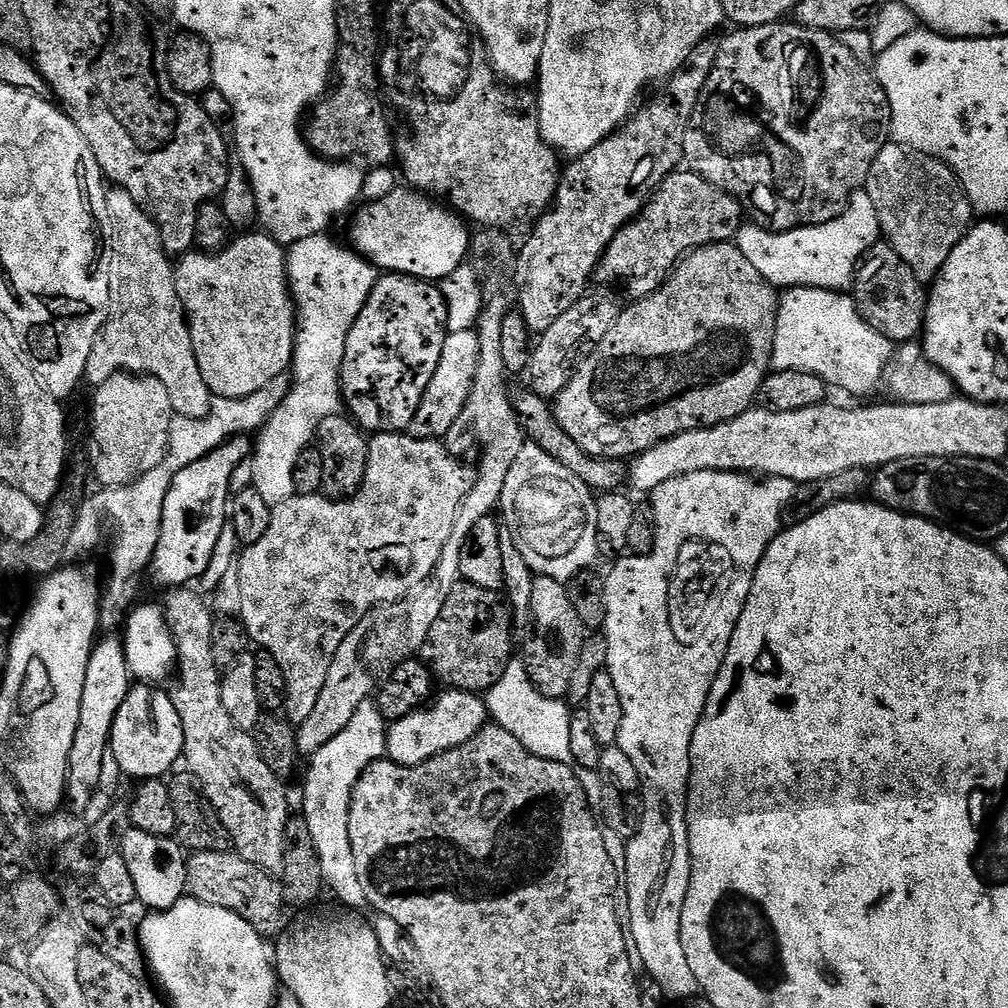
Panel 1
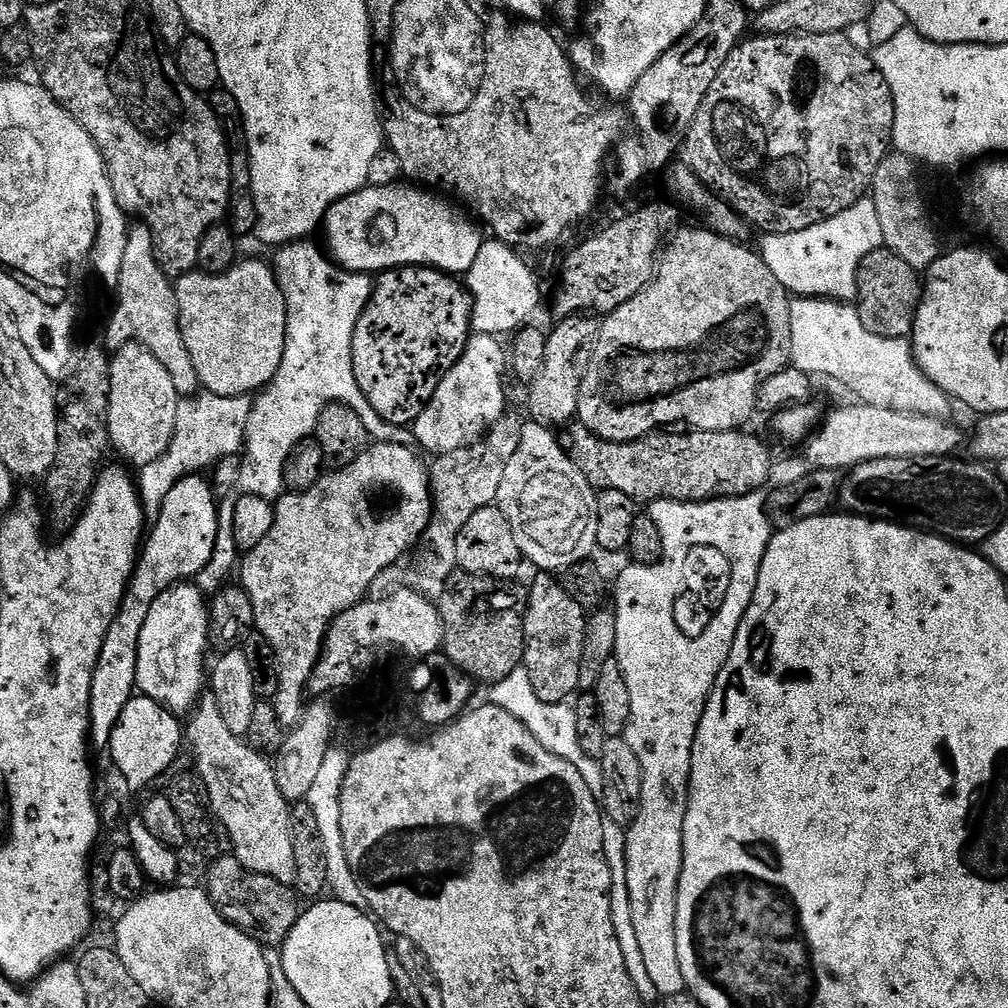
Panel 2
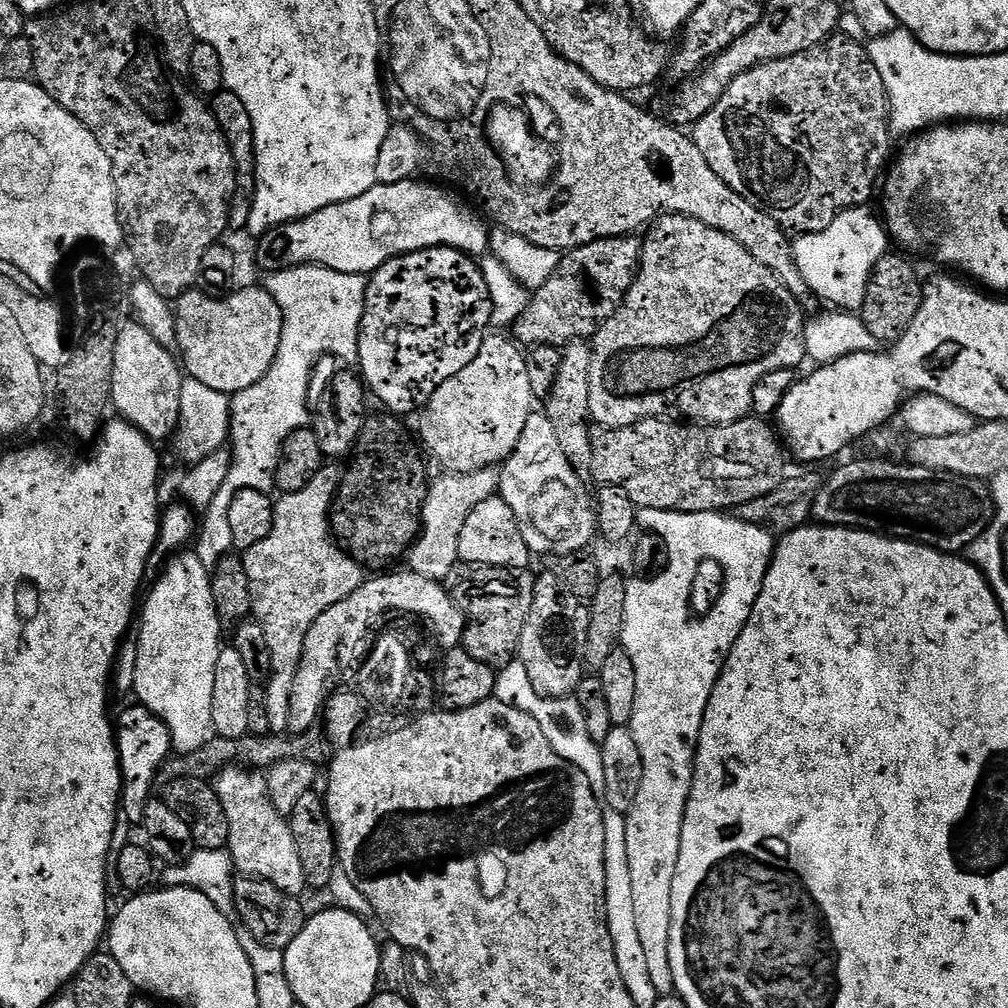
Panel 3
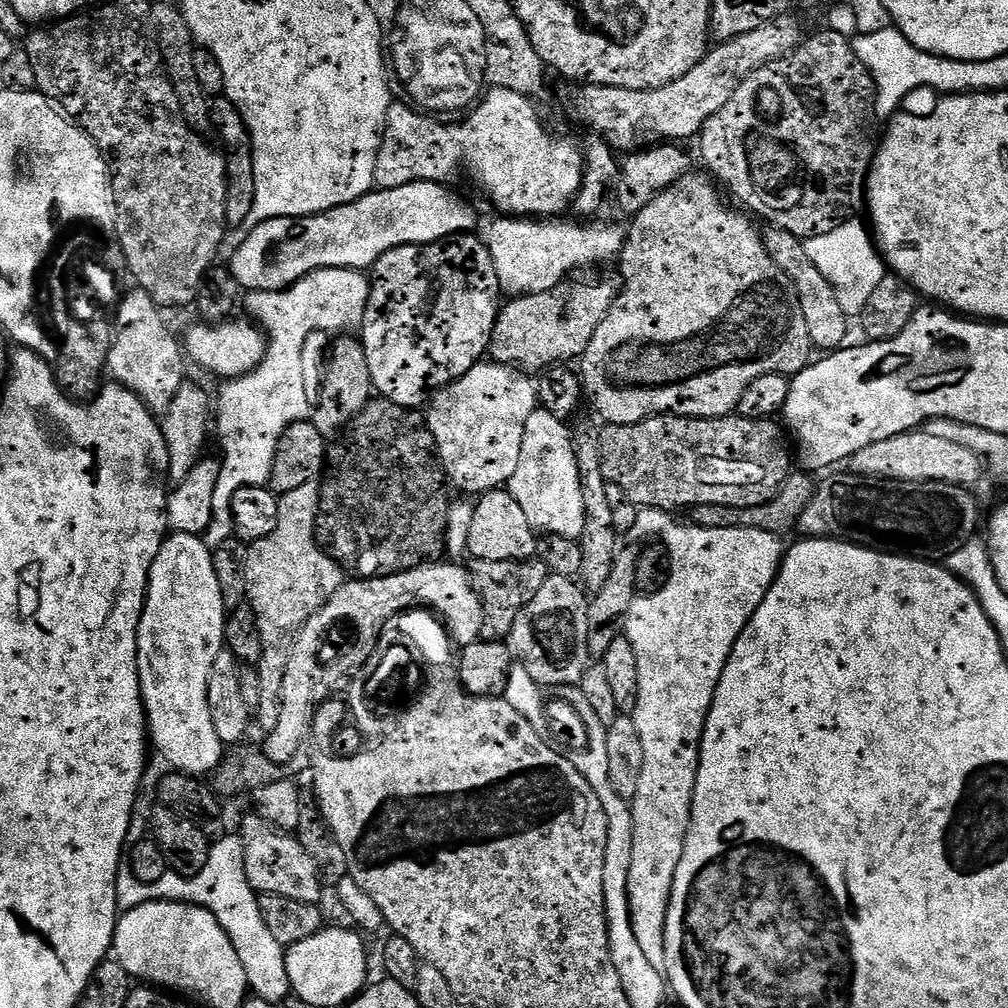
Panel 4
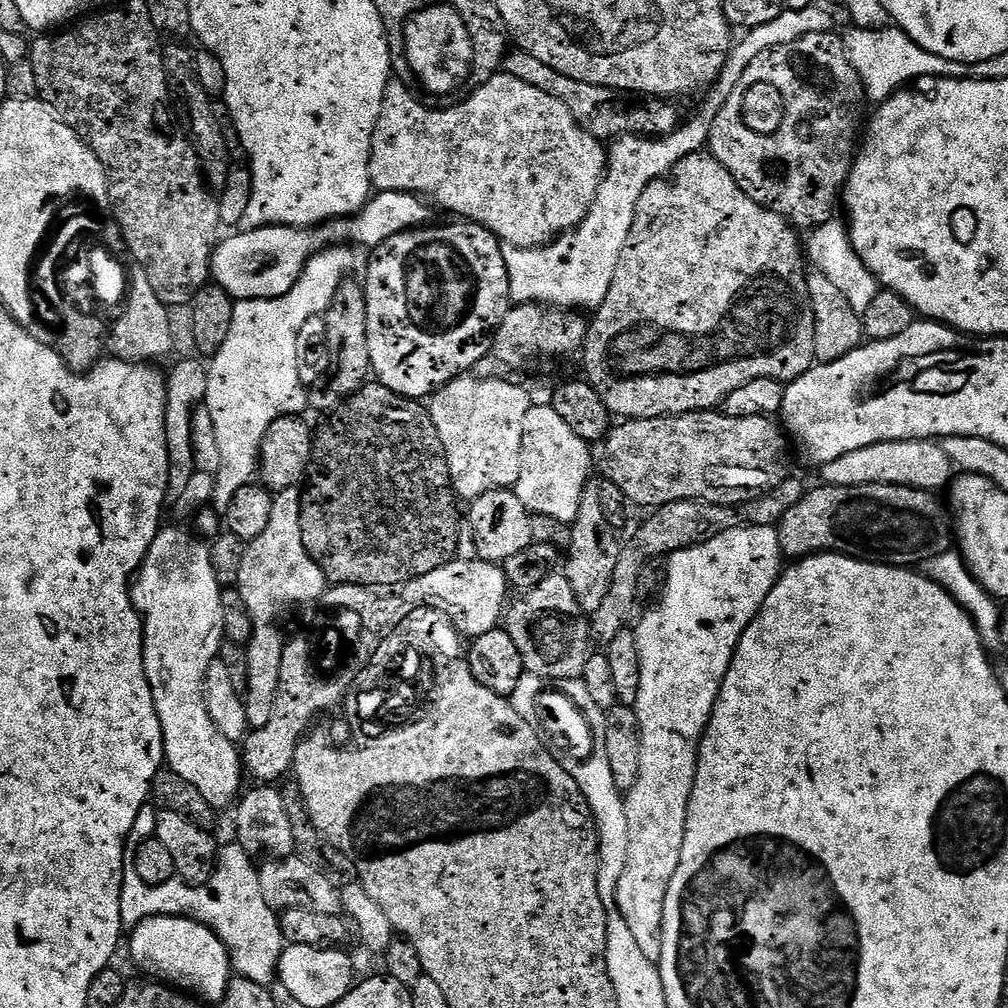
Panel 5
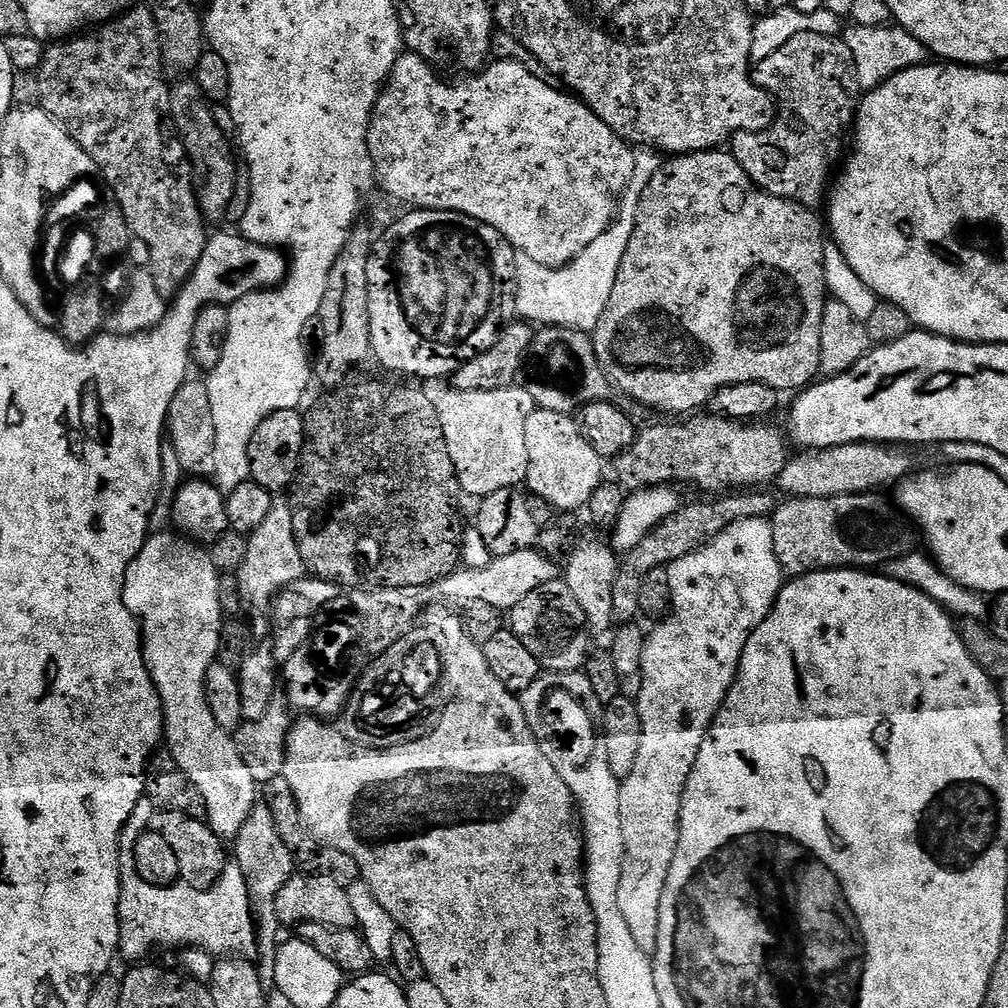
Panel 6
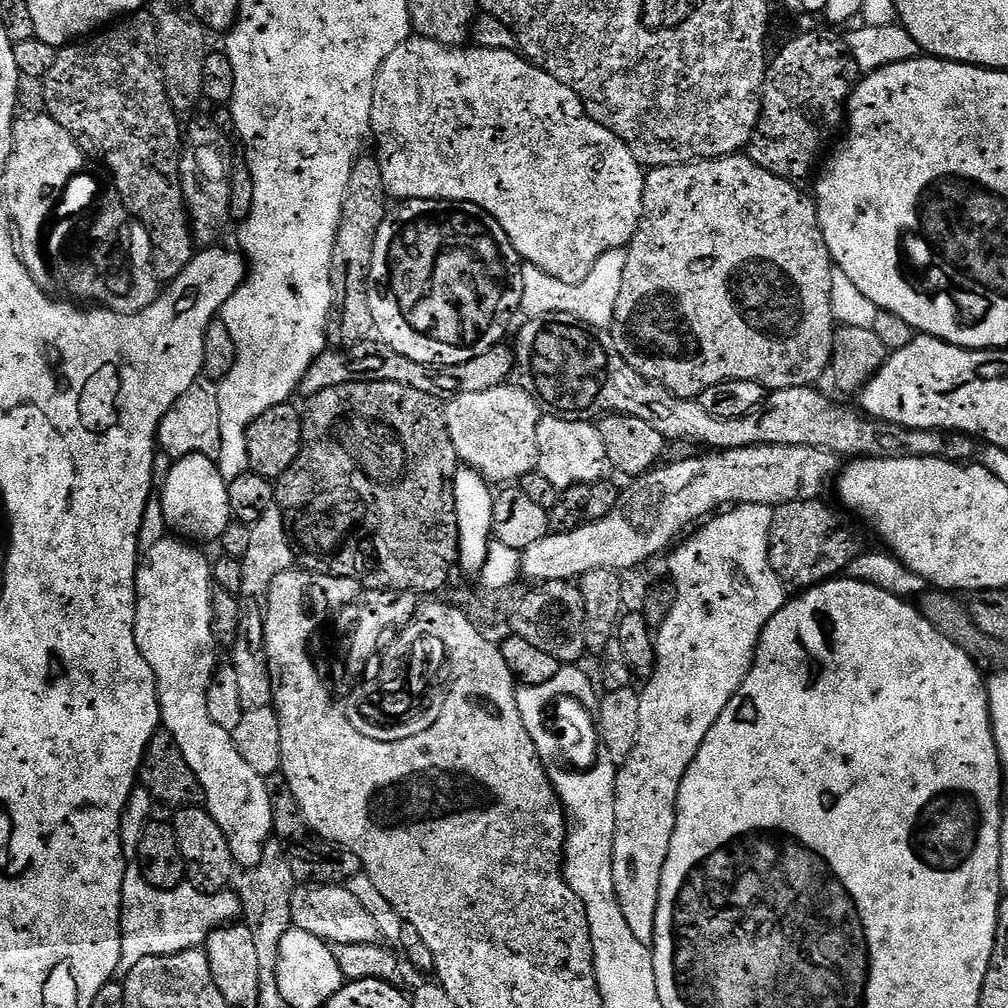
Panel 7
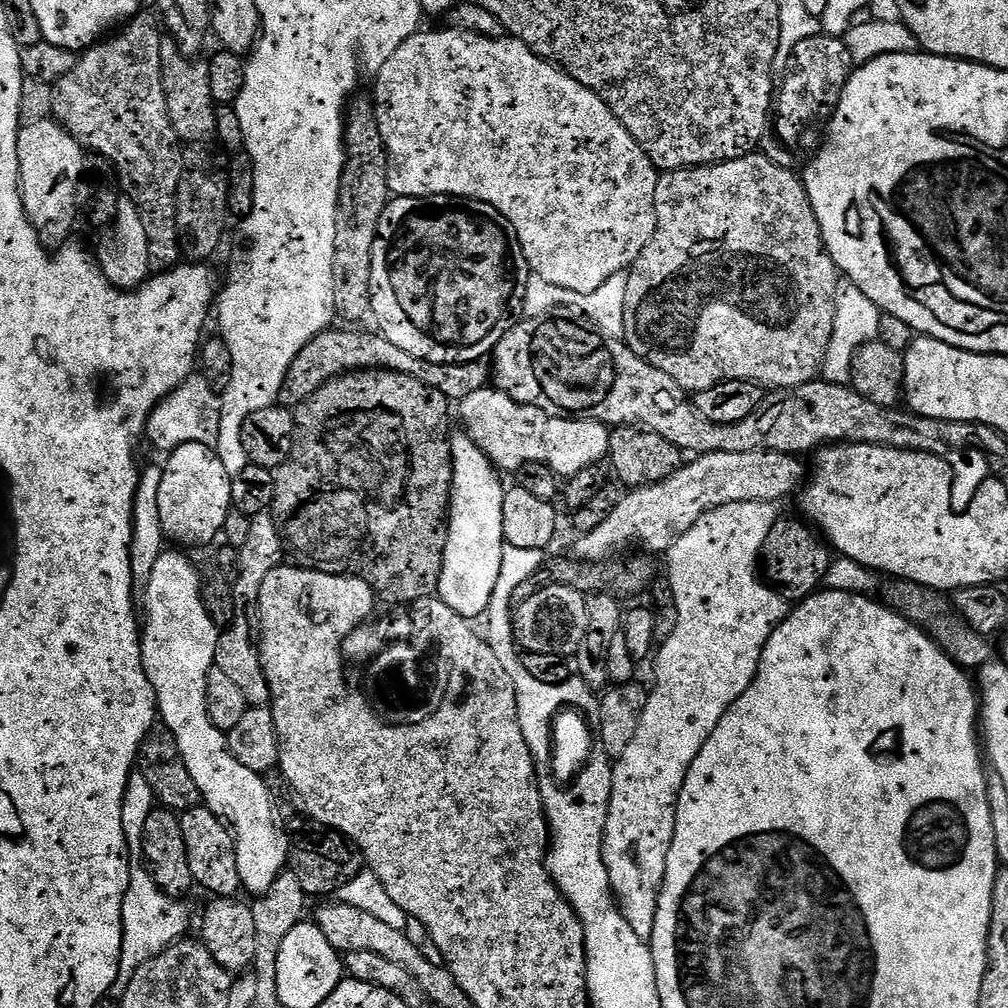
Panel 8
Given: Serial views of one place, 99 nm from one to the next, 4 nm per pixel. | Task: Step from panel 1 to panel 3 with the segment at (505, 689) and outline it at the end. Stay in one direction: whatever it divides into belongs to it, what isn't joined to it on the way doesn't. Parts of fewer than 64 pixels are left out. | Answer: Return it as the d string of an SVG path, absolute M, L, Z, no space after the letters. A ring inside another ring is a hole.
M519 662L505 664L499 669L496 677L496 694L495 699L506 702L506 706L520 708L528 712L542 726L542 734L546 734L546 742L554 746L554 750L566 762L578 766L590 778L594 786L602 786L606 782L606 770L602 770L602 754L600 745L593 743L590 734L586 730L586 714L582 714L580 705L573 702L570 711L560 712L560 707L556 703L540 696L534 686L530 686L530 678L526 674L526 666Z

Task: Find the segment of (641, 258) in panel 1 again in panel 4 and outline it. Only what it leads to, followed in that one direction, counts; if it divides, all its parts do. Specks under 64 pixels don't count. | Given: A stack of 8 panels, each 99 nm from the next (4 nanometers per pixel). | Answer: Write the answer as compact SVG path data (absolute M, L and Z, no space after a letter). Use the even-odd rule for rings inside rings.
M595 267L581 268L542 294L509 299L496 317L490 345L491 359L525 374L539 374L545 368L579 361L590 338L594 338L594 330L598 330L602 318L606 318L613 302L620 296L622 281L619 275L603 276L600 272L603 271Z

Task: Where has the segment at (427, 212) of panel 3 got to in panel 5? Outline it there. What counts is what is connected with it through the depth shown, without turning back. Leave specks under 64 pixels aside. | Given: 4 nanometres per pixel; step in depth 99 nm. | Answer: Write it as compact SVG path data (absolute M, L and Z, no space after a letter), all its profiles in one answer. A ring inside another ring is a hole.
M376 192L355 216L341 216L338 220L318 224L315 228L288 228L284 224L275 224L273 228L255 228L252 232L236 230L225 235L217 243L216 252L212 256L210 276L215 284L222 286L222 290L226 290L226 294L232 296L233 301L269 300L285 296L296 285L304 268L318 253L340 245L361 244L365 250L374 249L382 242L386 242L386 238L394 238L394 234L427 225L431 221L428 220L432 216L431 211L433 212L433 209L421 197L413 196L411 192Z

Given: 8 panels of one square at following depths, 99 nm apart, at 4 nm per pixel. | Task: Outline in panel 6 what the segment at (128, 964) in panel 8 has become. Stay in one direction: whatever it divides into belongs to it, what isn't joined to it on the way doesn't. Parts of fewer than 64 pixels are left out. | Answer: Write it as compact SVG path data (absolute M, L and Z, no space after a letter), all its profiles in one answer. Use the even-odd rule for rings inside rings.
M145 794L138 802L138 806L134 806L134 814L130 814L130 818L122 830L122 838L120 839L120 905L118 906L118 918L120 919L119 955L132 960L128 962L140 962L151 957L148 955L155 948L176 948L179 944L184 944L183 946L195 946L213 954L221 952L219 955L224 958L251 957L258 948L256 918L252 915L252 902L246 886L246 878L242 874L239 864L235 862L227 864L220 880L213 888L195 888L183 882L174 883L168 888L159 888L140 877L134 862L134 846L142 833L153 827L157 816L157 804Z

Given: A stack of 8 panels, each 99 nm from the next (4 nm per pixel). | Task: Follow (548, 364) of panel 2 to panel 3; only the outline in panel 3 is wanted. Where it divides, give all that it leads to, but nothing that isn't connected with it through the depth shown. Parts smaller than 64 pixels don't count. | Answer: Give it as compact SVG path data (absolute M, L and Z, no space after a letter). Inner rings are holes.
M575 340L563 349L558 361L556 380L552 383L552 390L546 397L548 421L554 426L558 434L558 442L562 445L562 452L574 466L574 470L581 474L591 473L594 466L594 450L592 438L594 435L593 418L590 414L590 362L592 361L592 345L584 340Z

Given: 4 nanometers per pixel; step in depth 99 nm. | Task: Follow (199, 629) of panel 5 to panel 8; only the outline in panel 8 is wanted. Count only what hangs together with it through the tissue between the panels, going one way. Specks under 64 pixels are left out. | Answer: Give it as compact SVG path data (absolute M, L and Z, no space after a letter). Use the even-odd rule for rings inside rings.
M166 550L162 553L142 593L142 662L146 678L150 678L156 691L159 719L171 730L174 738L178 738L178 750L182 750L186 770L190 770L190 778L194 778L203 803L223 819L235 839L238 874L243 891L253 892L253 897L259 898L270 890L270 886L274 886L277 878L289 867L290 840L276 825L276 812L272 809L273 793L264 784L263 775L246 770L246 766L242 766L242 762L238 762L238 758L234 758L234 754L228 750L227 735L220 732L214 722L210 722L210 714L206 710L206 682L208 671L214 666L215 647L218 646L221 633L210 614L206 614L206 606L202 606L198 568L183 556L183 551L180 552Z

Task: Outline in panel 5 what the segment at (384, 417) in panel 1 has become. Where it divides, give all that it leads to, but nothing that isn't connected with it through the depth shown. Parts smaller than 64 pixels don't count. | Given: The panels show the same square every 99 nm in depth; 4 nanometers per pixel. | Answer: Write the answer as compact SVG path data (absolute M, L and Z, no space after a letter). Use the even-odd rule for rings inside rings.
M452 222L456 224L440 224L437 228L433 226L421 226L419 228L412 228L408 232L399 232L394 234L394 238L386 238L386 242L382 242L378 247L371 249L370 255L372 256L368 260L368 277L363 277L362 283L364 285L364 293L366 294L366 338L370 338L370 362L372 363L372 370L375 379L379 383L385 384L390 390L394 390L394 394L399 396L406 396L409 400L423 401L425 398L431 397L432 393L437 392L444 384L449 384L452 380L458 376L462 376L471 373L477 362L490 350L492 345L492 336L490 334L495 333L496 327L503 322L506 318L506 314L513 308L512 295L510 294L510 274L506 274L506 258L504 257L504 248L502 247L502 241L500 241L494 233L490 230L486 230L481 224L473 224L471 222Z

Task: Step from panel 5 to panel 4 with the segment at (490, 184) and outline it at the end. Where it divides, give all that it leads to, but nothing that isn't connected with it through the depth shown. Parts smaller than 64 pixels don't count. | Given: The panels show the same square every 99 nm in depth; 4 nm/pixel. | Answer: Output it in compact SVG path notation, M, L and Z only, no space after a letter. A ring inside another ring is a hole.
M492 88L489 93L473 110L472 117L461 124L441 122L431 115L409 108L406 104L394 102L388 111L388 125L384 128L384 137L380 140L375 187L397 188L419 180L447 185L452 182L448 180L454 179L463 168L468 168L469 174L484 187L485 194L500 211L497 213L507 214L512 218L552 218L555 217L552 216L555 212L562 211L564 207L568 208L583 182L585 153L581 145L576 145L564 136L547 132L539 110L532 105L533 101L521 92Z

